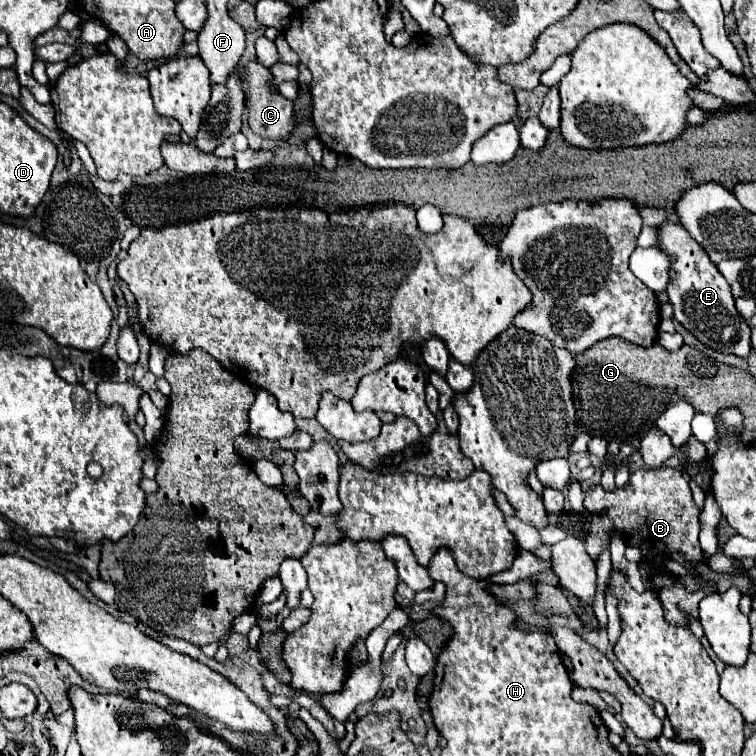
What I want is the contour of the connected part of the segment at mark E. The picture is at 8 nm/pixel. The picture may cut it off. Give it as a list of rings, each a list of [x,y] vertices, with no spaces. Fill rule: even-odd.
[[[666,222],[660,226],[658,246],[670,250],[670,254],[676,256],[674,270],[670,270],[670,286],[666,288],[670,304],[674,306],[674,318],[704,346],[718,352],[734,354],[738,358],[748,358],[752,350],[750,326],[736,310],[730,286],[718,272],[716,264],[710,262],[708,254],[694,242],[694,238],[690,238],[690,234],[686,234],[680,224],[674,222]]]

